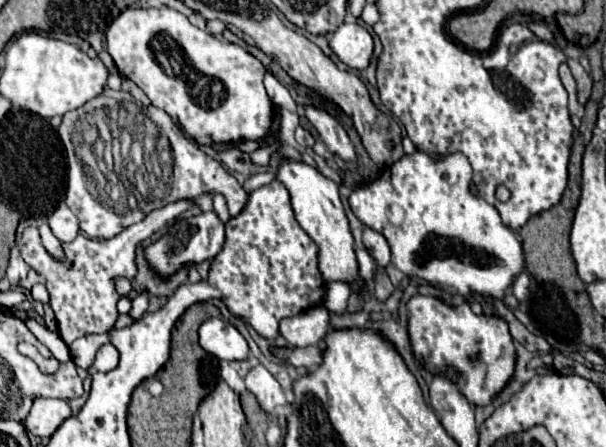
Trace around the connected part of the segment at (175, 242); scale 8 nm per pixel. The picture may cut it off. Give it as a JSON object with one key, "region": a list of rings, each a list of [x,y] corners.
{"region":[[[202,212],[198,216],[176,220],[166,234],[162,234],[156,242],[144,248],[144,258],[154,274],[160,278],[170,278],[184,266],[196,266],[204,260],[212,260],[218,256],[224,244],[224,224],[218,220],[214,212]]]}

